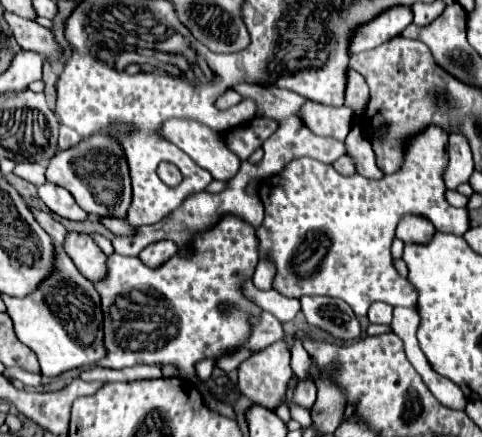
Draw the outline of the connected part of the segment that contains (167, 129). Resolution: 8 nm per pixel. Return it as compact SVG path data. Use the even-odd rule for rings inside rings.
M169 118L163 122L163 126L159 128L157 132L163 140L167 138L167 142L175 144L177 148L181 148L185 154L189 154L201 168L207 168L207 172L215 178L215 180L231 180L239 166L241 166L241 160L235 158L221 142L219 142L219 132L211 130L209 126L203 126L201 122L195 122L191 118Z

